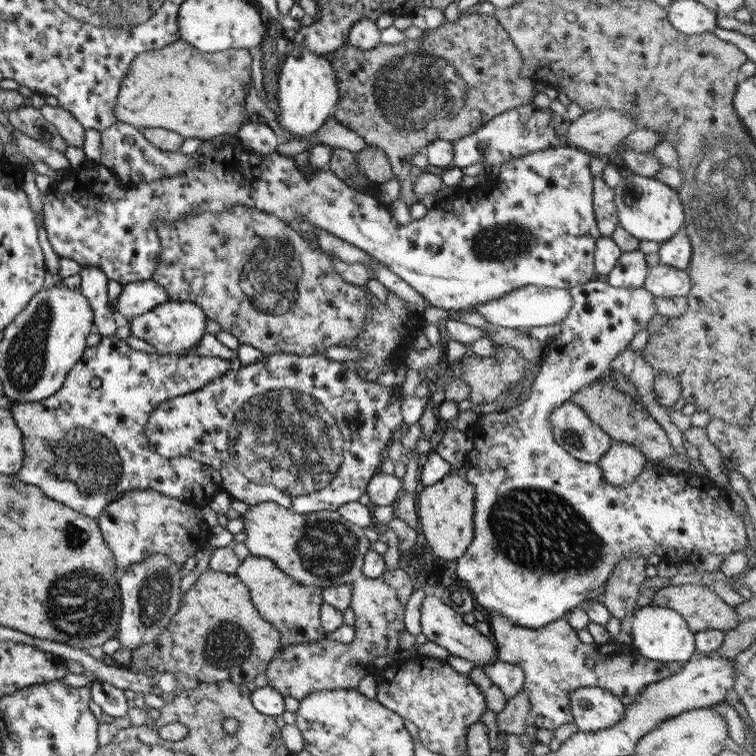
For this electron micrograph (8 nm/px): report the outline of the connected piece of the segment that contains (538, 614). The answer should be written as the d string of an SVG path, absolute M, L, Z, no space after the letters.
M593 280L585 284L575 285L569 290L571 296L571 307L567 311L567 315L563 317L562 327L560 328L559 335L551 346L542 354L540 360L541 366L538 368L538 374L535 376L533 383L530 387L528 397L520 404L515 405L505 411L498 411L494 413L487 413L481 415L474 422L466 428L464 434L467 440L471 442L471 448L466 454L464 474L462 478L467 480L469 484L473 484L475 490L475 499L473 499L473 522L474 532L471 542L465 548L465 552L455 560L455 574L457 580L469 590L469 594L473 596L477 607L486 615L489 612L499 612L499 616L511 620L511 624L515 626L541 628L549 622L561 619L571 610L574 606L578 606L583 600L588 600L587 596L594 592L599 586L605 584L605 580L615 568L615 564L631 554L641 554L643 558L647 559L651 554L656 554L662 560L677 560L679 555L681 558L689 558L689 556L707 556L707 554L720 554L726 555L730 552L744 550L745 545L748 544L745 535L745 526L739 513L730 509L727 494L715 482L711 481L709 477L696 475L691 473L683 460L675 460L674 463L668 468L661 466L653 466L649 469L642 469L639 475L626 486L612 486L608 484L601 469L595 463L584 463L583 461L573 458L567 454L563 448L553 440L551 434L551 426L547 422L547 415L555 409L555 407L563 404L569 400L571 395L579 391L581 387L587 385L609 371L611 360L622 352L627 346L633 336L640 330L643 330L651 317L654 316L655 310L653 309L653 298L643 286L639 288L613 288L605 282L598 282Z

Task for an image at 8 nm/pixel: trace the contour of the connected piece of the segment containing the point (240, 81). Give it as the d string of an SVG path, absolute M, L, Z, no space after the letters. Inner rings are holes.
M177 39L163 48L138 54L119 84L117 102L113 106L115 122L129 124L139 130L144 128L164 128L180 134L183 139L199 138L206 141L213 136L235 135L250 119L245 114L247 86L251 84L251 56L246 48L229 48L219 52L201 52Z

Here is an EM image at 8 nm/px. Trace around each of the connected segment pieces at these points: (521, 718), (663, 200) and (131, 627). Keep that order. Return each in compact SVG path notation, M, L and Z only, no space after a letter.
M522 691L508 699L505 708L495 716L498 730L505 732L505 734L525 734L525 721L529 719L529 708L530 703Z
M631 173L629 176L620 177L613 192L618 226L638 242L645 240L661 244L680 231L684 222L682 207L675 189L669 188L663 182Z
M151 554L149 558L129 566L118 577L119 598L121 598L121 611L117 619L117 634L114 636L120 648L135 650L147 642L153 642L159 632L167 626L169 619L177 612L181 595L179 585L186 573L181 566L173 564L169 556Z

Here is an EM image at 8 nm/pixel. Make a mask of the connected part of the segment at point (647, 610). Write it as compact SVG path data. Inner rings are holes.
M655 605L639 607L632 614L630 644L643 658L665 663L685 663L694 651L693 633L689 631L683 617L673 609L661 608Z

